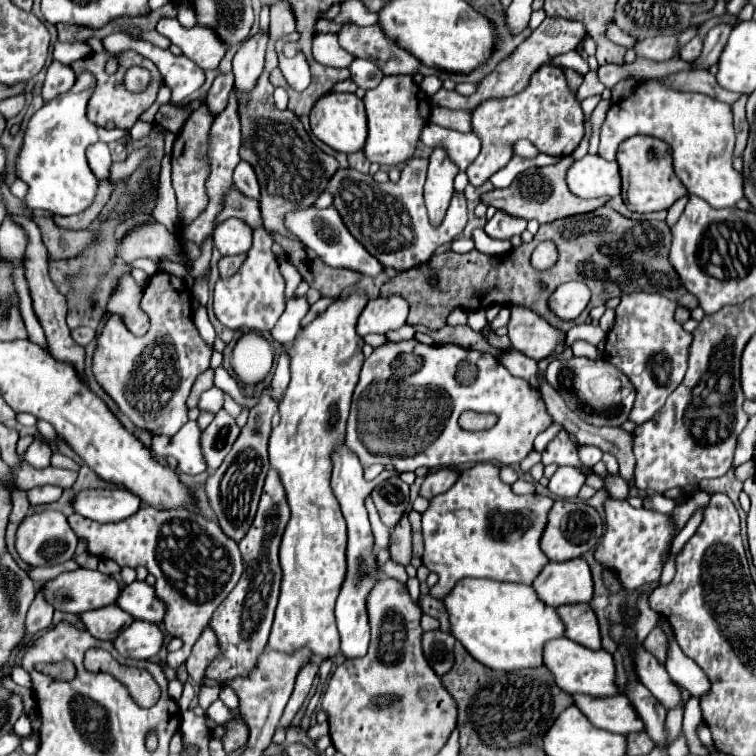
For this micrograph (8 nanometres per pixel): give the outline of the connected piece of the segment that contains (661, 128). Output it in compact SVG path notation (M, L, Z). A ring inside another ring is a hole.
M649 80L638 85L630 97L610 107L600 131L598 155L614 161L618 145L634 135L650 135L670 145L674 171L690 195L708 201L716 209L732 207L744 197L742 177L732 167L734 127L730 105L702 93L682 93Z

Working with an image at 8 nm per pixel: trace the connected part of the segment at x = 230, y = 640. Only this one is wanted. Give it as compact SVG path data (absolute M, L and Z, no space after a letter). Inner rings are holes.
M270 467L262 497L260 497L256 519L248 535L238 543L242 561L244 561L244 573L238 585L224 599L224 603L220 603L220 607L214 611L210 619L210 627L216 633L218 643L220 643L220 653L206 667L206 677L218 683L234 679L236 675L248 673L252 669L252 663L256 663L258 655L268 645L268 635L270 635L274 609L276 609L278 595L280 595L280 581L282 581L278 547L282 541L282 533L288 525L288 519L290 519L290 509L286 503L286 493L284 493L280 475L276 473L276 469Z

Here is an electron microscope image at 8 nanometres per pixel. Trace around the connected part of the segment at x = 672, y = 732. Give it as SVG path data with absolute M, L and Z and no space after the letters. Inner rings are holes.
M684 703L680 707L674 707L668 711L668 719L666 719L666 731L668 731L668 741L672 743L678 733L682 731L682 715L684 715Z

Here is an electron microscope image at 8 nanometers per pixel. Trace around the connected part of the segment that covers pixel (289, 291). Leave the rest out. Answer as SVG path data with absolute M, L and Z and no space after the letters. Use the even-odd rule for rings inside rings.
M280 263L280 273L284 275L284 281L286 281L286 289L284 289L284 299L288 301L292 295L294 295L294 289L298 287L298 283L302 281L300 273L290 265L290 263Z

